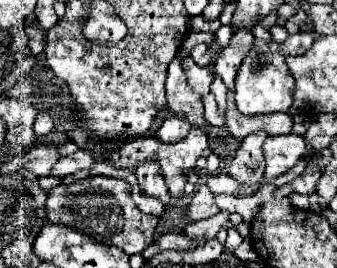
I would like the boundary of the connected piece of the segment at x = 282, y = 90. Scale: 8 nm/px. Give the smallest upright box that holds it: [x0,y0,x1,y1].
[236,33,314,115]

